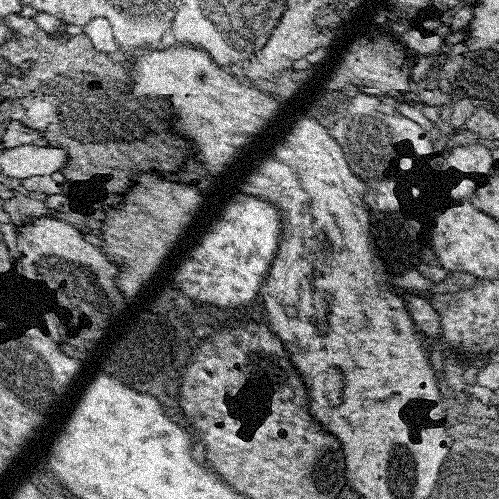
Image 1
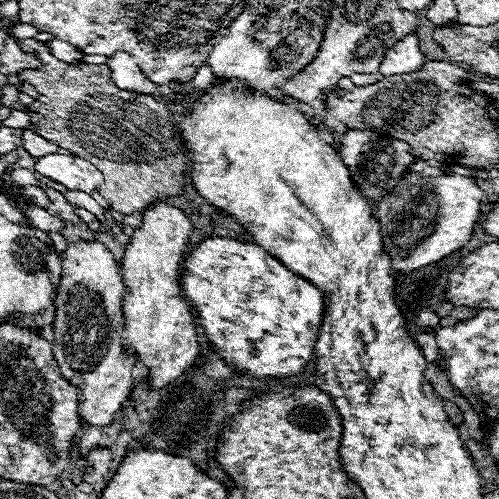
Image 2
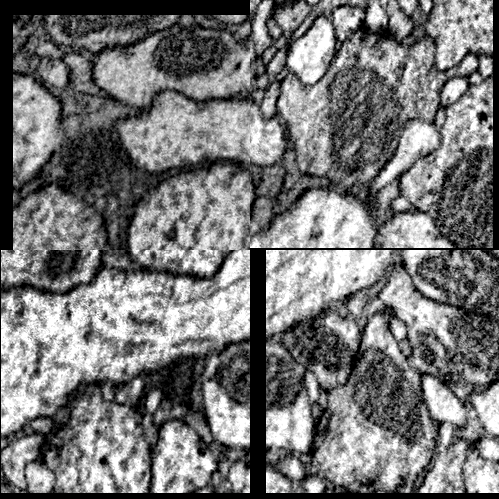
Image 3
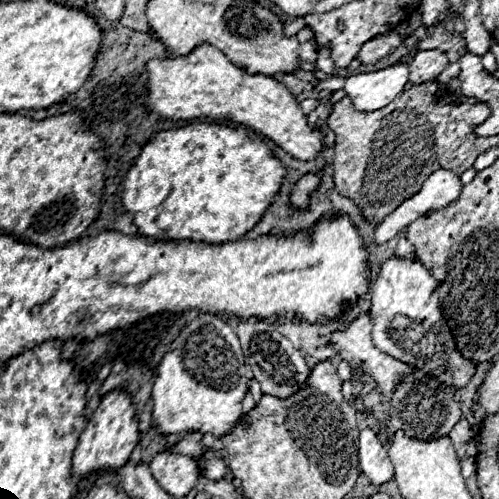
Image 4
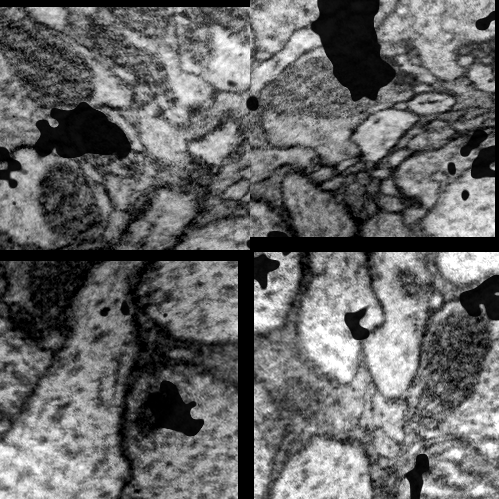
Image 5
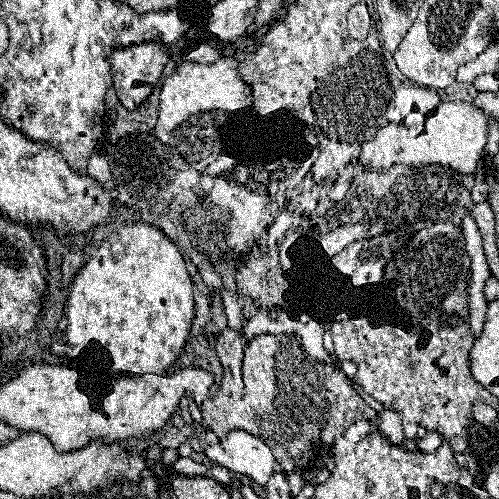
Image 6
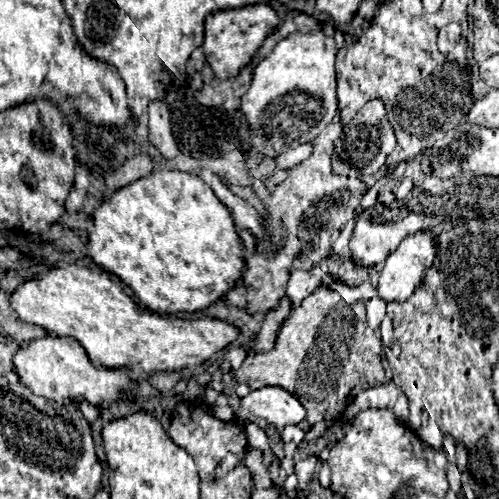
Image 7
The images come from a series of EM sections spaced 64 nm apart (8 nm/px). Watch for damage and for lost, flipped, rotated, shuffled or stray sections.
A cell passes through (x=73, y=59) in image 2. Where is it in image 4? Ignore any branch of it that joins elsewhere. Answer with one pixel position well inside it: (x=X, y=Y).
(x=486, y=159)

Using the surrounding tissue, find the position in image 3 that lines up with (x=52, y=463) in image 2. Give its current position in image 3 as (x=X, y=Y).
(x=65, y=25)

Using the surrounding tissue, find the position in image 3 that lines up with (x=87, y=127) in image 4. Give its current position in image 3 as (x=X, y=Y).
(x=67, y=196)

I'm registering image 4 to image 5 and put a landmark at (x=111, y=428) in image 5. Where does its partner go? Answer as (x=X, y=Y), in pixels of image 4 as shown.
(x=13, y=257)

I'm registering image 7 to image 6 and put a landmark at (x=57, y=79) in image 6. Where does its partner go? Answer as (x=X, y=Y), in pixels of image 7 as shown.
(x=144, y=20)

